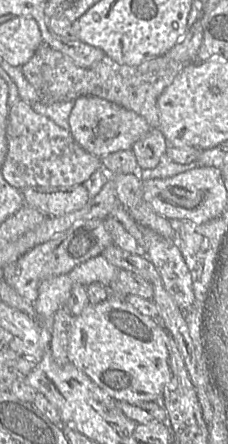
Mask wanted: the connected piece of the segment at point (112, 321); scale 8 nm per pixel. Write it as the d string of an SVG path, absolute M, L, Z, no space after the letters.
M108 296L98 304L88 303L79 315L72 317L68 358L115 401L129 403L160 401L171 378L168 333L157 319L142 314L126 299L118 296Z

